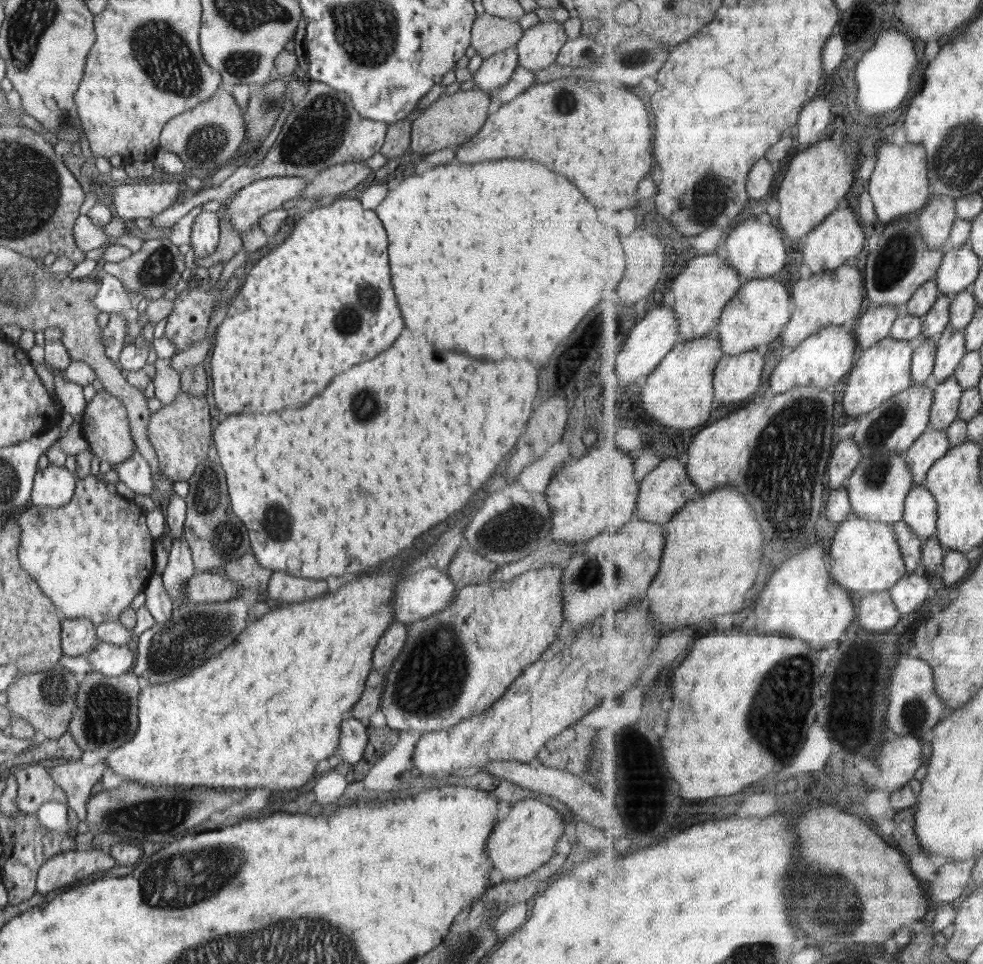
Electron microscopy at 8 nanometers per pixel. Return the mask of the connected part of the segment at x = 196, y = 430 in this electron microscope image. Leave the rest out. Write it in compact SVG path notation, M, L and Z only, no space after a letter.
M182 391L170 404L150 413L147 435L159 458L159 472L173 483L188 481L196 466L208 457L208 448L213 442L210 405L206 397Z

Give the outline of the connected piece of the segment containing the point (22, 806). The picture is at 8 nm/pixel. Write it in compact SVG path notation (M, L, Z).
M23 765L15 769L18 781L17 805L20 811L35 813L45 802L54 800L55 782L42 765Z

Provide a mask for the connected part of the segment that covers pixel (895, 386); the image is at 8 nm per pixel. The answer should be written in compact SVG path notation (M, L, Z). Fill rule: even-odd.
M890 336L878 342L877 346L862 352L856 368L851 373L847 383L846 408L848 412L863 416L874 412L891 398L910 390L915 385L913 375L914 350L911 340Z

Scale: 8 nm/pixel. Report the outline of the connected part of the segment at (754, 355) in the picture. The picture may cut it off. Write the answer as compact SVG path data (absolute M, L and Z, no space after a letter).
M751 350L744 354L728 354L717 370L716 394L720 402L740 404L752 400L760 392L766 372L765 350Z

